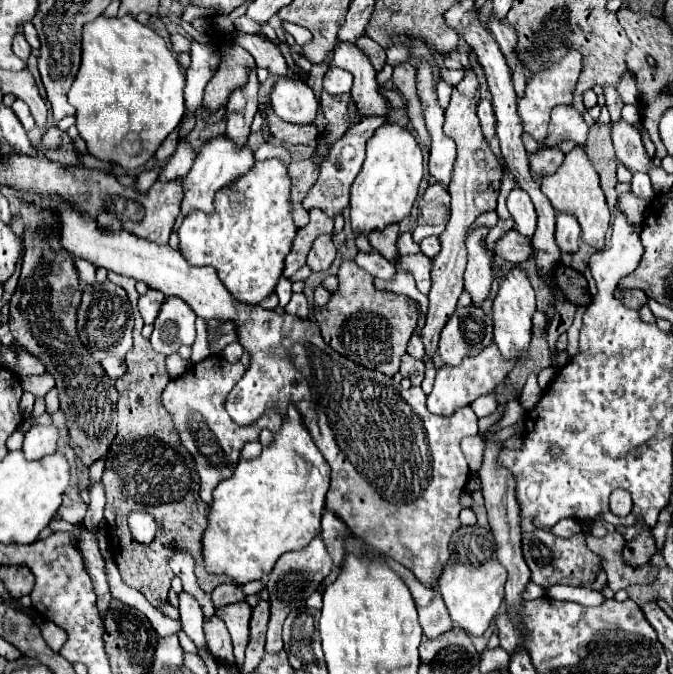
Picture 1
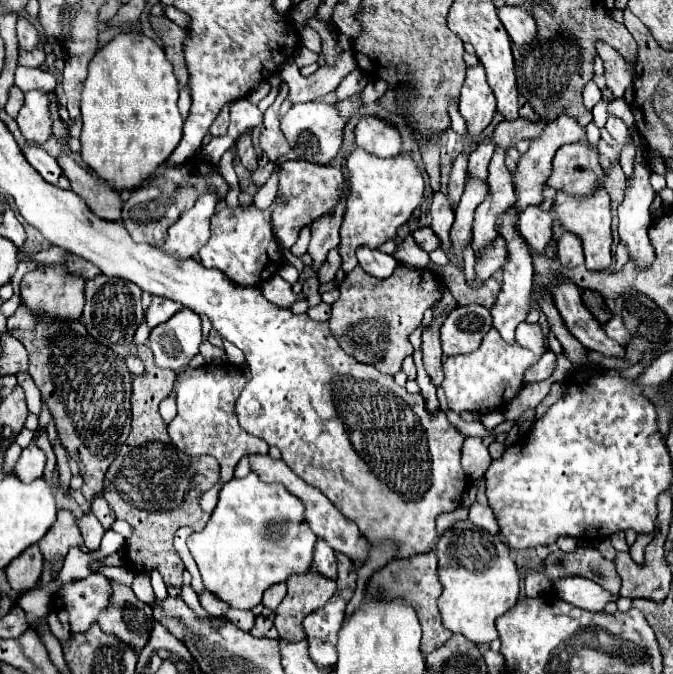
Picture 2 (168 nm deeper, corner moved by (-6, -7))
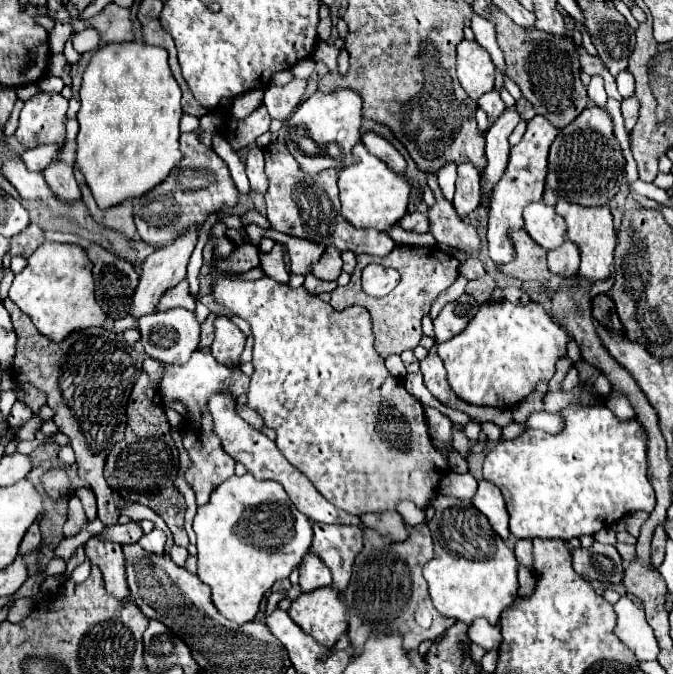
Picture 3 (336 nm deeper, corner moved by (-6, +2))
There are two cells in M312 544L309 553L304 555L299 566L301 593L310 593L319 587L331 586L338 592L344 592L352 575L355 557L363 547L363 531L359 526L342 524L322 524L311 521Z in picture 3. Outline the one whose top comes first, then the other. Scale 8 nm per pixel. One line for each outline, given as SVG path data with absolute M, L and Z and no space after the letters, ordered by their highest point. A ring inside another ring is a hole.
M311 521L312 544L309 554L321 559L333 577L333 586L344 592L352 575L355 557L363 547L363 531L359 526L322 524Z
M306 553L299 566L299 582L301 593L310 593L319 587L333 586L333 577L328 567L324 566L316 555Z

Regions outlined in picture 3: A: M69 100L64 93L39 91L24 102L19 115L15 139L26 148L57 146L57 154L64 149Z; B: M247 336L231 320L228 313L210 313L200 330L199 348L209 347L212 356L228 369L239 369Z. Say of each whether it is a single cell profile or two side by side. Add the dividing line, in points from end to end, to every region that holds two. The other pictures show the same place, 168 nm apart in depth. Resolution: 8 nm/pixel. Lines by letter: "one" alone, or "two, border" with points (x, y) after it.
A: one
B: two, border (215, 315), (212, 321), (214, 332), (210, 347)

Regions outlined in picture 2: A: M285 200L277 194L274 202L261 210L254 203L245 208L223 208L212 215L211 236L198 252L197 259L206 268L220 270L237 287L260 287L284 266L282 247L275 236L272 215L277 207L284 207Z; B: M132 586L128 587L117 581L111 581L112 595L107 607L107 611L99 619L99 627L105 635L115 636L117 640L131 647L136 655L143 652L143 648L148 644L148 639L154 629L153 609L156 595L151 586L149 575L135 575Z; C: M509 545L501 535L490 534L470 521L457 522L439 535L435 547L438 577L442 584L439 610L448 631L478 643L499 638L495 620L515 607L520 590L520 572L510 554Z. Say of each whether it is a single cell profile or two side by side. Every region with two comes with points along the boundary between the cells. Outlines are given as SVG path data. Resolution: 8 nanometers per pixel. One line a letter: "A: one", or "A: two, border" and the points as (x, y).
A: one
B: two, border (131, 586), (133, 593), (141, 601), (153, 607)
C: one

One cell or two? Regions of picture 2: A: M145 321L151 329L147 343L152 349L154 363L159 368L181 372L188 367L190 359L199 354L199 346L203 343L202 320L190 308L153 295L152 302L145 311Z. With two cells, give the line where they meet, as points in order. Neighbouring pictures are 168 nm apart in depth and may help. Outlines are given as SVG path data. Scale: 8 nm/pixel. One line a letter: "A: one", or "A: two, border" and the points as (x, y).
A: two, border (182, 306), (168, 319), (151, 329)

